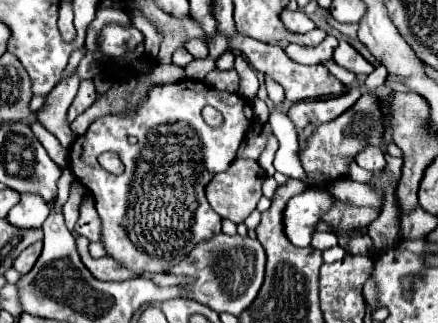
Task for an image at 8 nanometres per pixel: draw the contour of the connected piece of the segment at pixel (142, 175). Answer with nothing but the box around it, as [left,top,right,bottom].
[69,78,253,274]

